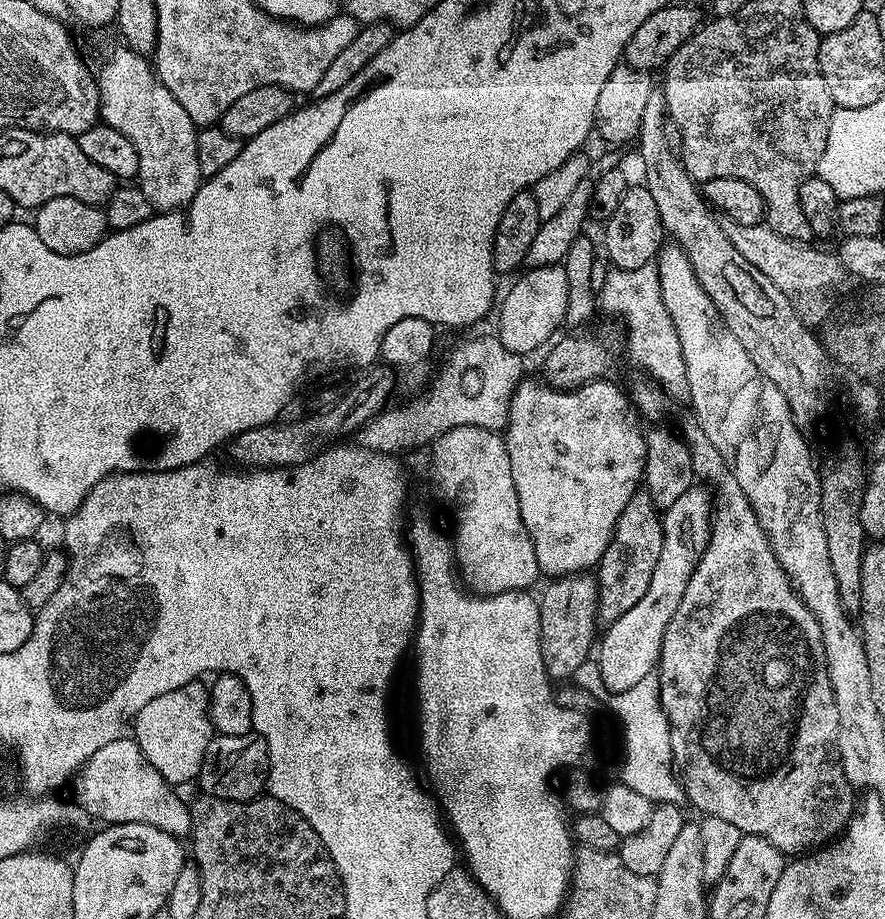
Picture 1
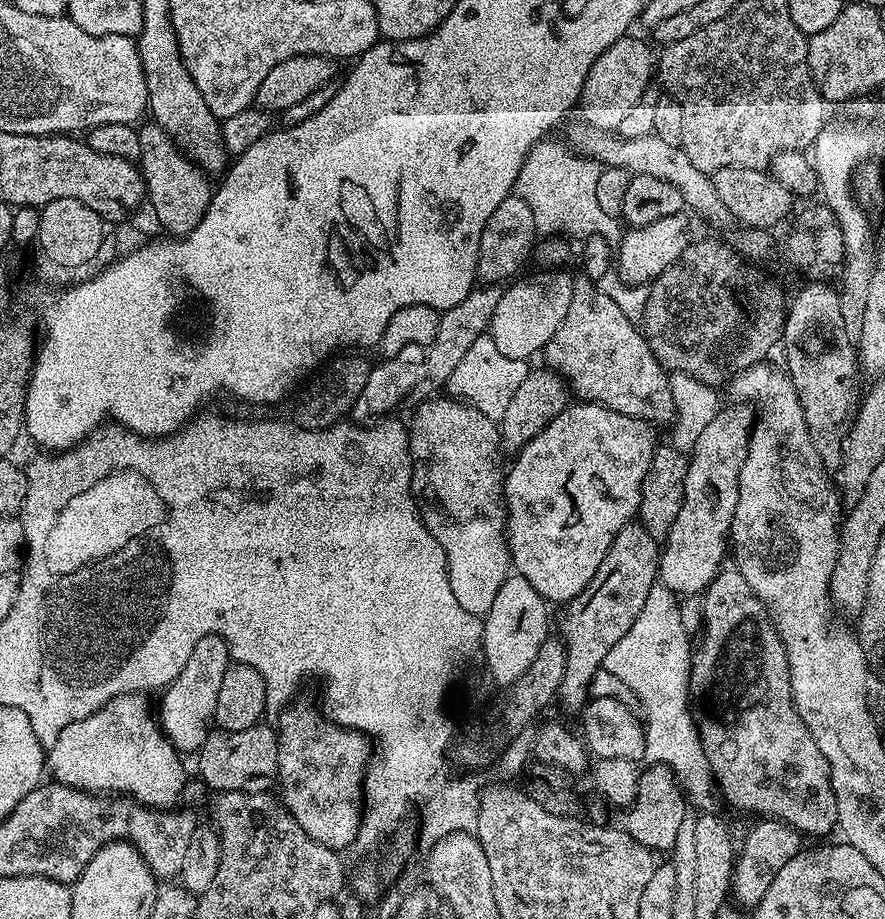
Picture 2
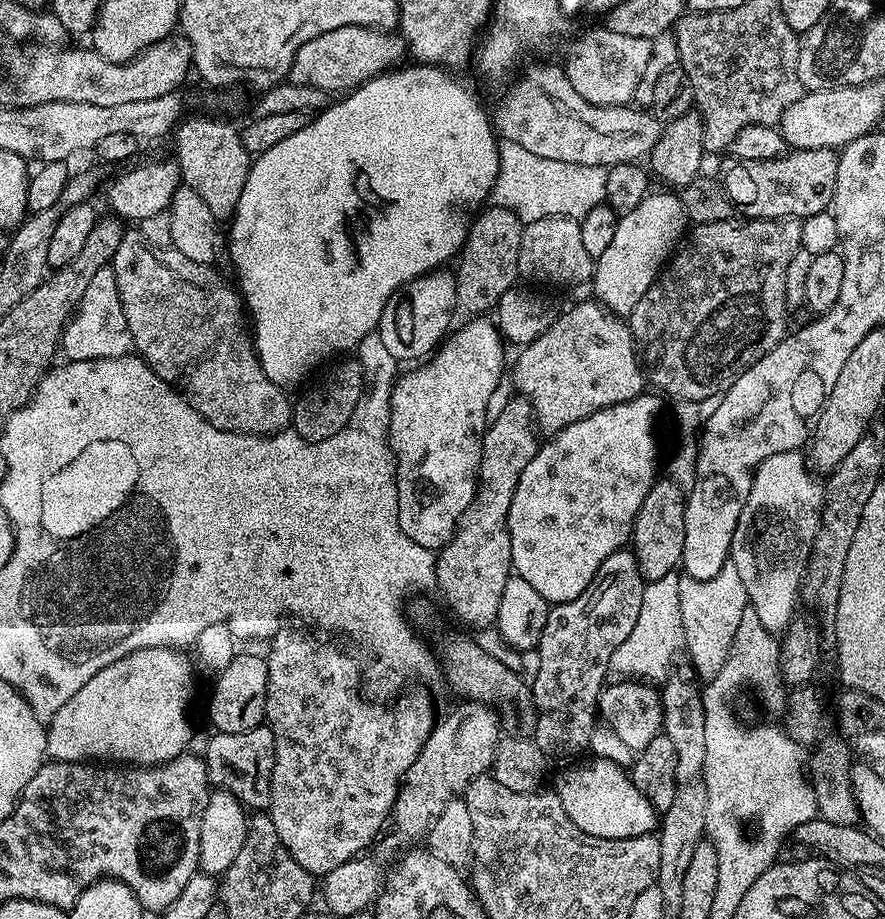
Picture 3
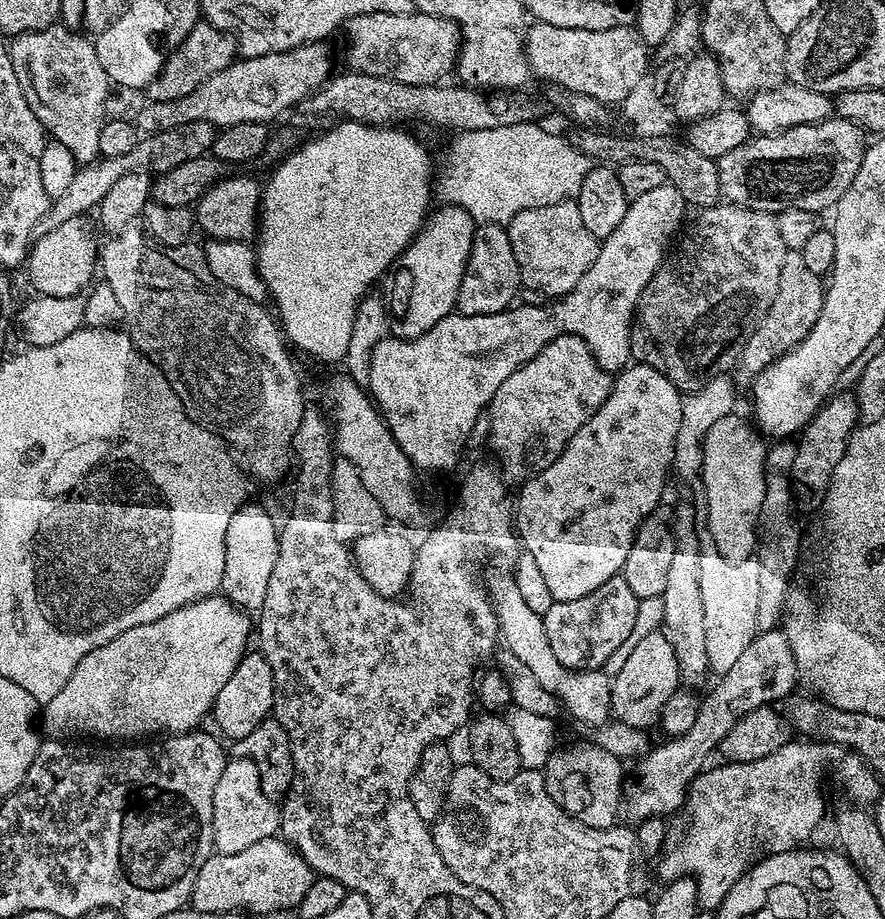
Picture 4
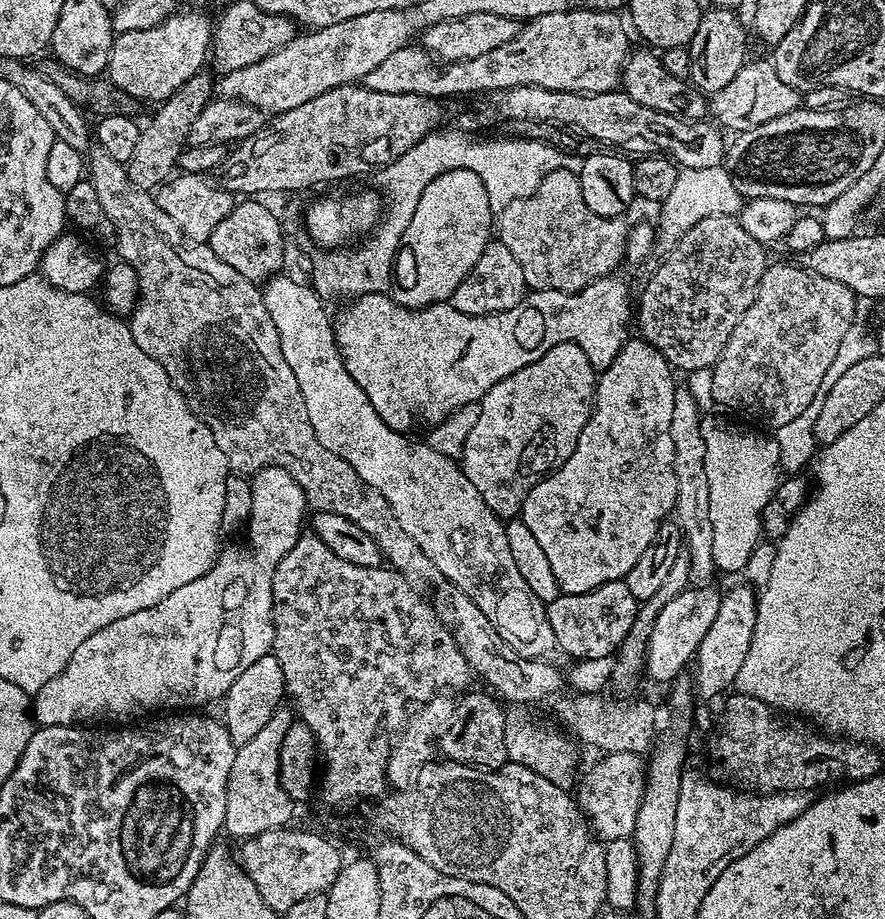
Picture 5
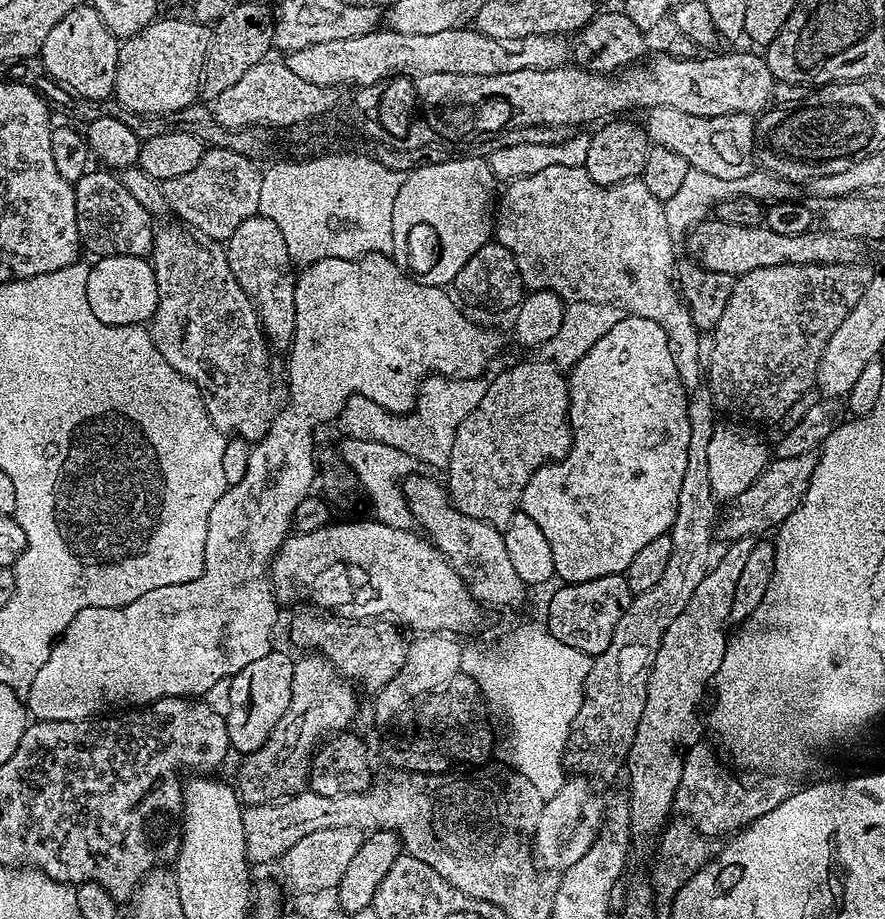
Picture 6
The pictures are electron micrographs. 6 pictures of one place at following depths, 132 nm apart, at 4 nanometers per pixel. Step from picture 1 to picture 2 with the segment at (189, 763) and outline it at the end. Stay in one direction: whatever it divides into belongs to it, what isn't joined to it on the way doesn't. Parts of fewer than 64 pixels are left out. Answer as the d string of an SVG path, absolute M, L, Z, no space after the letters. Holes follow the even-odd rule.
M208 636L207 639L199 639L182 674L163 691L160 712L158 708L158 723L178 752L195 753L204 744L215 721L219 687L231 663L229 648L221 638Z

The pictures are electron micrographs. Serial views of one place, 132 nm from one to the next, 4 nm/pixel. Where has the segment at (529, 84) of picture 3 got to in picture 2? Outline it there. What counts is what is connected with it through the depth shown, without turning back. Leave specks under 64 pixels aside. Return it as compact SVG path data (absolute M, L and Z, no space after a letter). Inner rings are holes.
M588 130L585 133L580 140L581 146L579 145L583 155L597 160L601 166L630 170L633 176L662 178L662 182L670 182L670 186L678 186L678 190L684 195L685 205L689 209L693 208L706 223L713 224L716 228L733 227L734 221L730 210L719 198L711 175L698 170L698 166L694 166L694 162L690 162L690 158L686 158L683 147L670 146L669 143L662 142L661 138L653 134L624 140L610 132Z

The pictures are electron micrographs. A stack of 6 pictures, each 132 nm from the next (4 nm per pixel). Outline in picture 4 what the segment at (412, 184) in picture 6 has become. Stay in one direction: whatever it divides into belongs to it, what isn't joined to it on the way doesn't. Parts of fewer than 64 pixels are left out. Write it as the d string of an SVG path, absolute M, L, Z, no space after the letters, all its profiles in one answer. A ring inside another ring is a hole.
M447 202L441 204L441 208L429 215L419 234L396 259L391 273L392 293L386 296L390 305L390 332L401 340L413 340L426 334L430 326L453 315L456 306L458 286L466 270L478 225L465 208Z

